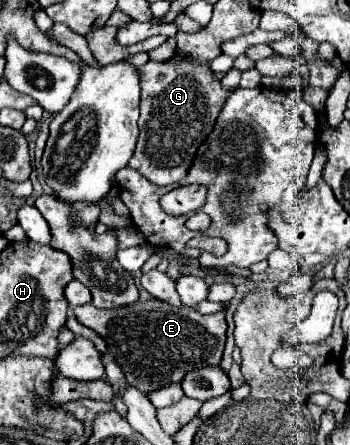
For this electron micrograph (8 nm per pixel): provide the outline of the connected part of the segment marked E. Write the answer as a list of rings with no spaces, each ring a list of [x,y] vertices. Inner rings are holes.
[[[157,298],[111,310],[83,304],[77,306],[73,314],[83,326],[95,330],[107,342],[107,348],[121,366],[127,382],[143,394],[169,384],[179,384],[187,372],[201,366],[217,366],[221,362],[227,338],[227,322],[223,312],[203,316],[197,310],[183,306],[177,308]]]

